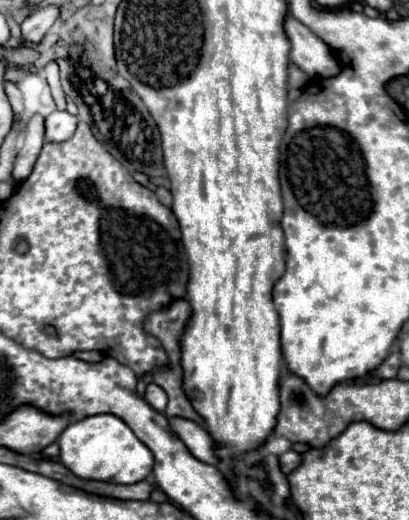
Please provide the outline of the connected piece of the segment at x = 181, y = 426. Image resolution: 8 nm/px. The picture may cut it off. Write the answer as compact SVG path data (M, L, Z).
M169 417L171 429L175 431L175 435L187 445L189 453L209 465L217 465L219 459L215 457L215 443L211 441L211 435L205 431L205 427L201 427L199 423L191 421L191 419L183 419L183 417Z

